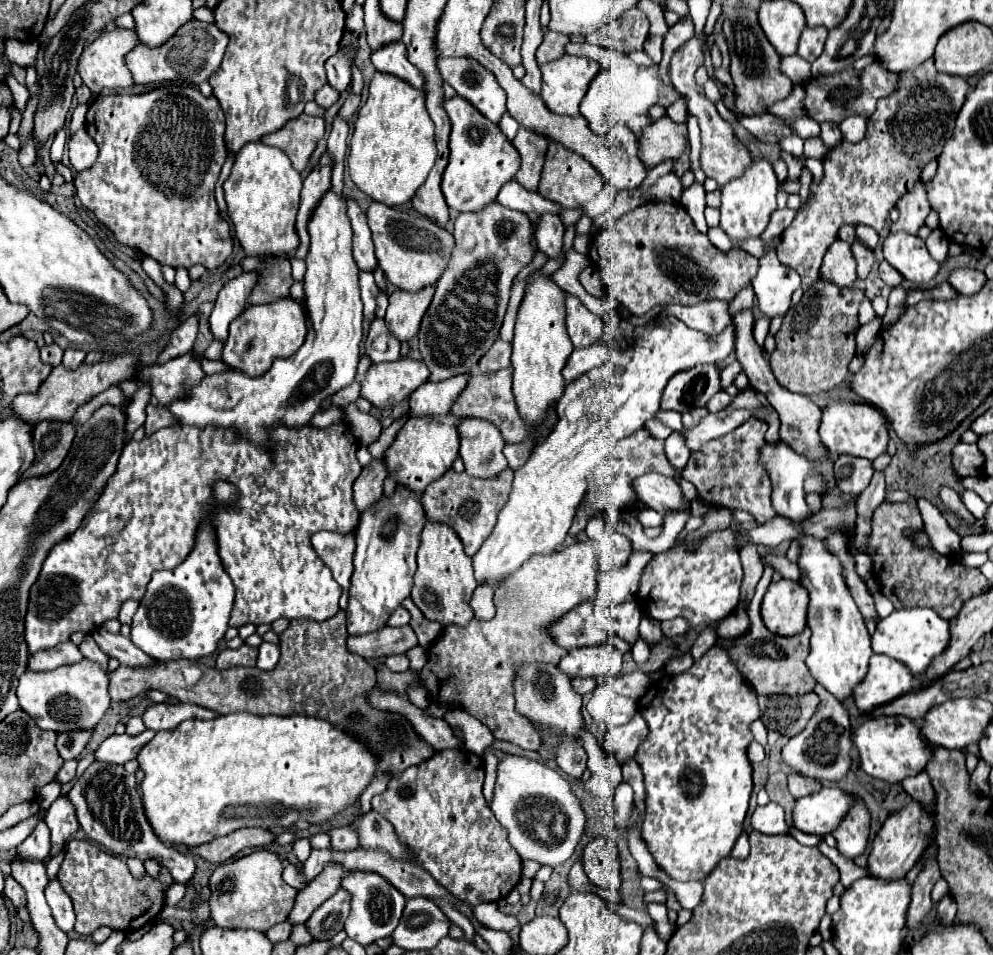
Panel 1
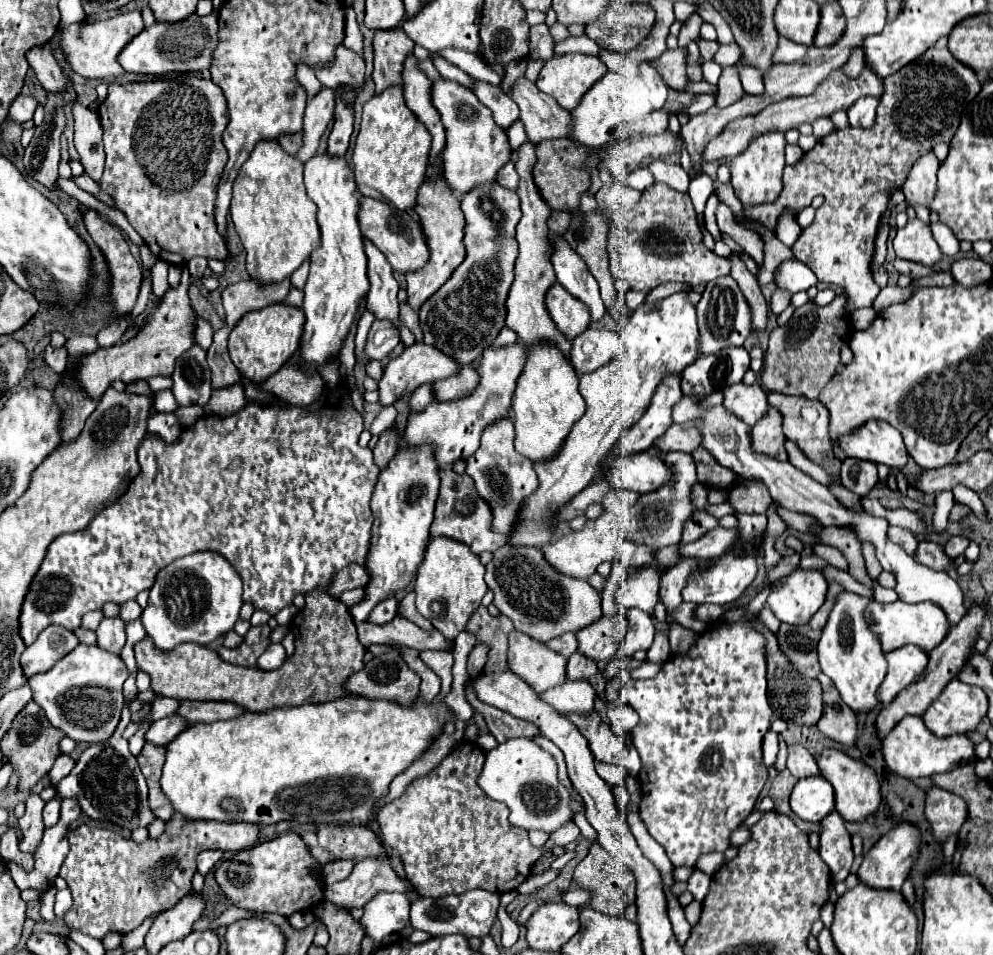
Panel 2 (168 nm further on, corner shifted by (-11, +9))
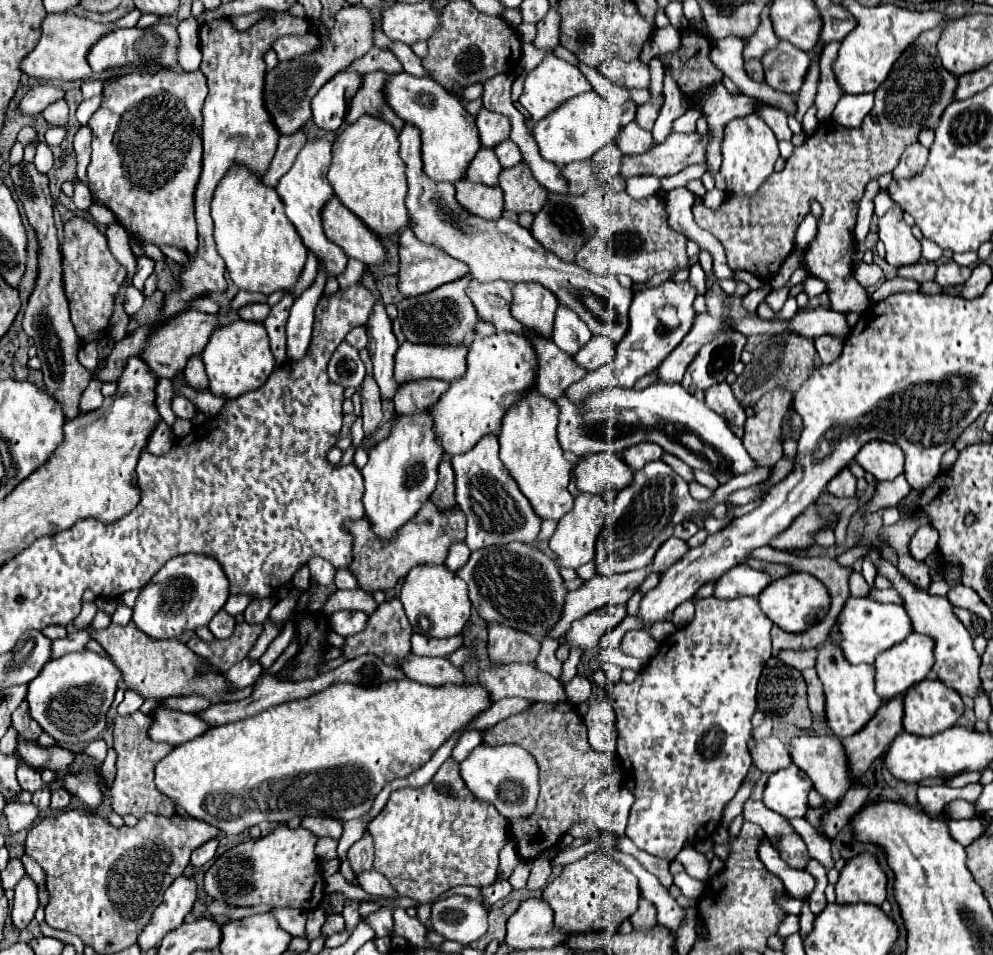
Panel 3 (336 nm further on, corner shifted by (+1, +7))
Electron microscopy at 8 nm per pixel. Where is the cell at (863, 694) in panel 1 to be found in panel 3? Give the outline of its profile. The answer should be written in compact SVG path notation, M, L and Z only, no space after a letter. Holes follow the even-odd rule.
M912 633L910 637L906 637L906 641L894 645L894 649L888 649L886 653L880 653L876 657L876 693L882 701L892 699L894 695L910 689L912 685L920 683L922 679L926 679L928 671L934 665L934 641L930 641L930 637L920 635L920 633Z

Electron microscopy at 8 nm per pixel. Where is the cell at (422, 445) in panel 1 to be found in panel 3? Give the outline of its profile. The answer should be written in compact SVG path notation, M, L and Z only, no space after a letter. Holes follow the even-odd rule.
M494 333L492 337L474 337L468 349L466 373L450 383L450 389L430 407L434 433L444 453L454 457L468 453L478 439L500 429L506 409L516 403L534 385L536 357L530 341L516 333Z

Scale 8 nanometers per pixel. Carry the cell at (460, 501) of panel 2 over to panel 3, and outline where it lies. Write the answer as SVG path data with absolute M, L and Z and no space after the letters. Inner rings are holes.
M426 501L426 505L400 529L398 537L390 543L382 543L372 531L366 519L348 525L354 535L354 561L350 563L350 571L358 577L358 583L364 591L372 593L376 589L384 591L394 587L406 573L420 563L438 565L444 563L450 551L450 545L466 539L466 517L454 505L452 509L438 509L436 503Z

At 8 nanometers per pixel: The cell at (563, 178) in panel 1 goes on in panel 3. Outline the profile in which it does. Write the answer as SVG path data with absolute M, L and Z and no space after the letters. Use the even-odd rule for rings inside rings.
M526 161L514 165L514 169L502 169L500 187L504 191L504 209L514 213L538 213L542 205L546 205L548 189L542 187Z

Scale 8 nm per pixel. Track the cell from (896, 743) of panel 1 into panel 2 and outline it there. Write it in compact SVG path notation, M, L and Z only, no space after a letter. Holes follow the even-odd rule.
M906 717L902 719L886 739L882 739L882 755L886 765L906 779L918 777L932 777L934 773L946 773L956 769L960 763L974 759L976 743L968 735L954 735L954 737L936 737L926 729L922 717Z

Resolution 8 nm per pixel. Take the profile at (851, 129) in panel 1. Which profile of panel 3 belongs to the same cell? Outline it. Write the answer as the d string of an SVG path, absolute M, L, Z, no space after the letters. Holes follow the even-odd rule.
M872 93L842 95L832 113L832 121L842 127L858 127L866 113L872 109L872 101L874 101Z

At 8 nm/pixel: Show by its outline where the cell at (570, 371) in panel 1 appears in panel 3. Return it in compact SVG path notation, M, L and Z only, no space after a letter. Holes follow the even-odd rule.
M592 335L592 339L582 349L578 349L574 361L586 371L594 371L600 365L608 363L610 359L614 359L614 355L616 355L616 347L608 337Z

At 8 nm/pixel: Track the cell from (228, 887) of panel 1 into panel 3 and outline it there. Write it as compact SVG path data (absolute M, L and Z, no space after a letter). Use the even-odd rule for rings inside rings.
M282 825L266 837L240 843L222 853L206 871L204 889L212 899L232 907L266 903L272 907L314 911L324 899L324 877L320 873L320 859L314 853L316 841L318 839L306 829L288 829Z

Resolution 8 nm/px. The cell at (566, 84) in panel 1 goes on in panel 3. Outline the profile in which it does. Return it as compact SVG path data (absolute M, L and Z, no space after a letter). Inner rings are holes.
M548 55L532 73L526 75L520 103L534 121L540 121L548 113L552 113L558 105L562 105L564 101L568 101L580 93L586 93L590 89L592 89L592 85L586 81L586 77L582 75L582 71L576 65L570 65L564 59L558 59L556 55Z

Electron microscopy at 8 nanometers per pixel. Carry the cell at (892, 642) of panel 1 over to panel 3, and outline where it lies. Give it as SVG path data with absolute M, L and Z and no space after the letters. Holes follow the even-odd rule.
M850 597L846 601L830 637L836 637L834 641L838 641L838 645L842 647L848 663L858 665L858 663L874 663L876 655L880 655L882 651L890 649L892 645L904 641L910 633L914 633L914 627L902 605L884 605L884 603L866 599L866 597L862 597L862 599Z

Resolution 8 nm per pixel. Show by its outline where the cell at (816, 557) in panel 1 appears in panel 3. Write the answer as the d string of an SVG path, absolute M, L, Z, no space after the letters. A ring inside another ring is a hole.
M826 639L818 647L816 671L818 671L818 677L824 685L828 727L840 739L858 733L874 717L874 713L882 705L880 697L874 691L874 665L864 665L864 663L862 665L850 665L846 661L842 649L832 639Z

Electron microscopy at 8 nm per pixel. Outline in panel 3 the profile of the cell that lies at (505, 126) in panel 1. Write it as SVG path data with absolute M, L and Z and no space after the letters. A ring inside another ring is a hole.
M512 139L502 141L502 145L496 145L494 153L496 153L502 167L514 167L522 159L522 153L520 153L518 145Z

